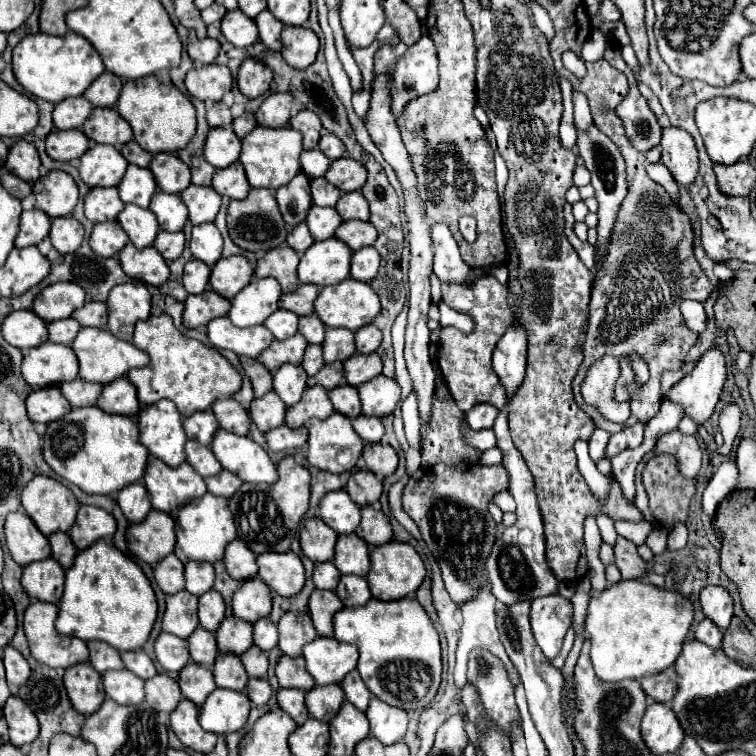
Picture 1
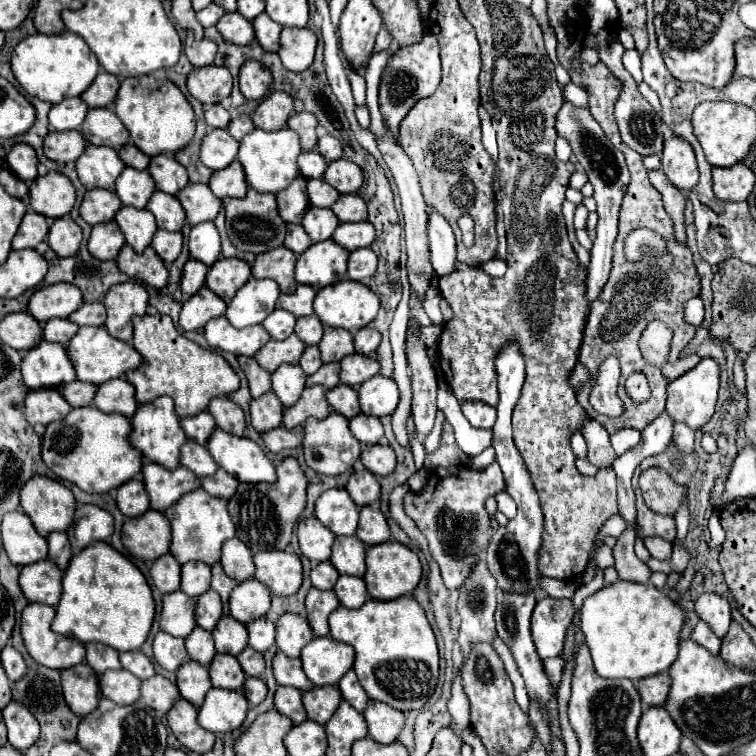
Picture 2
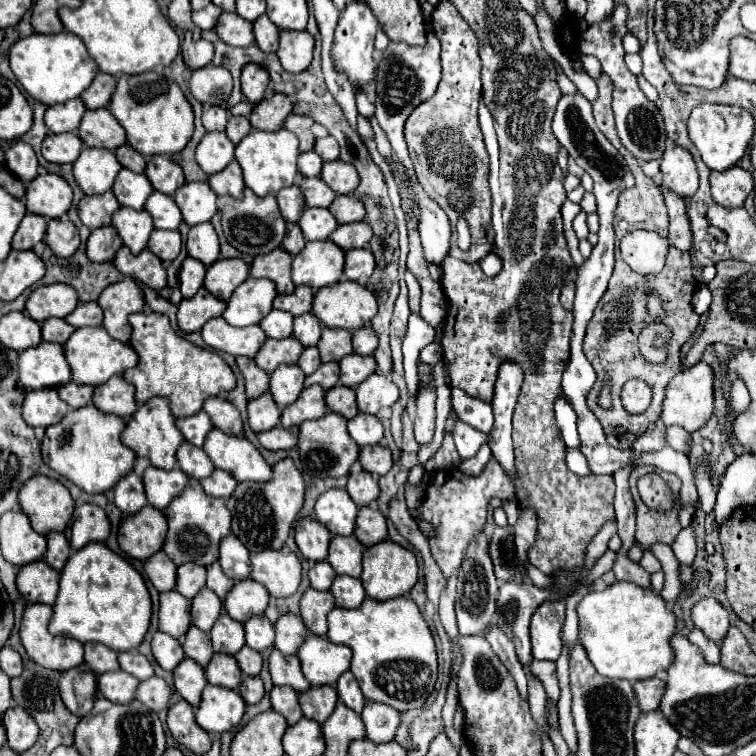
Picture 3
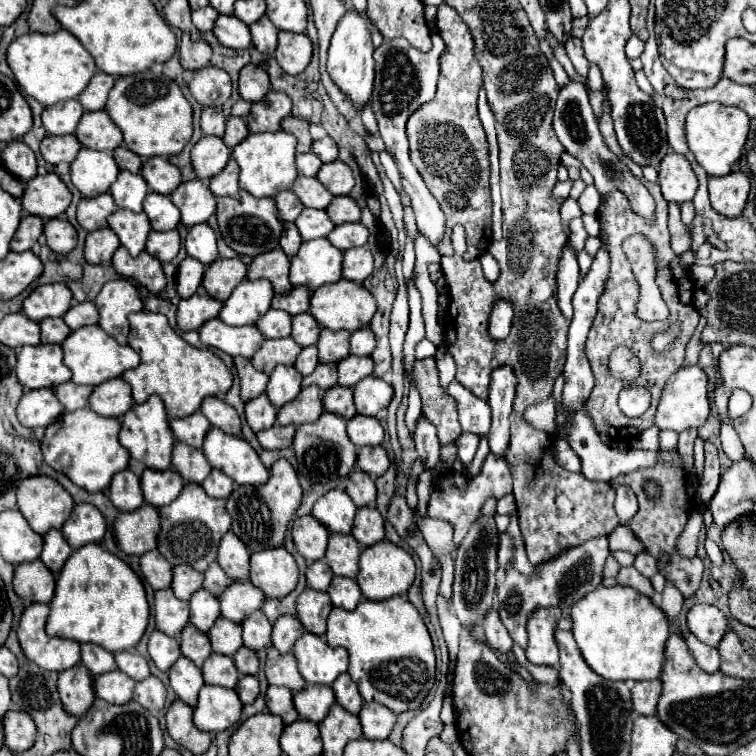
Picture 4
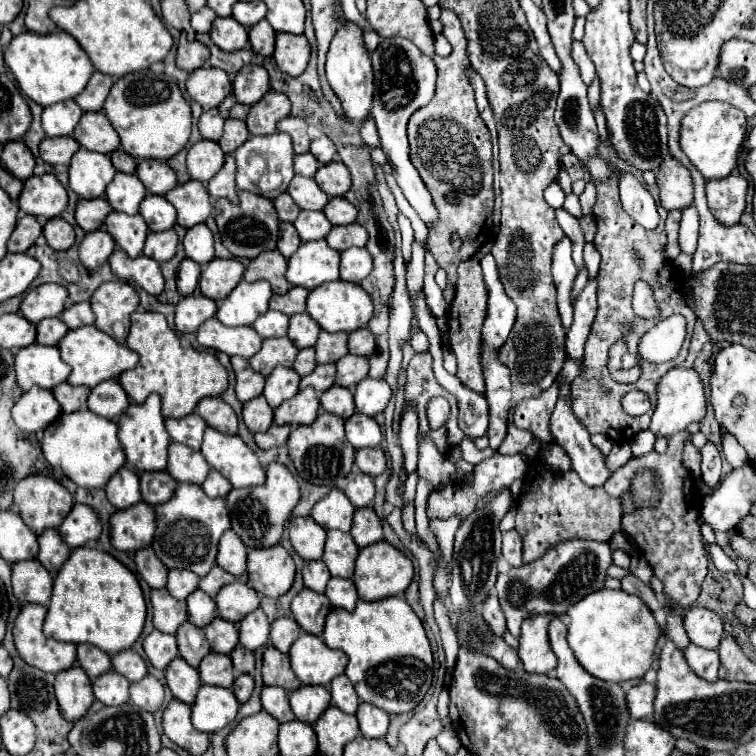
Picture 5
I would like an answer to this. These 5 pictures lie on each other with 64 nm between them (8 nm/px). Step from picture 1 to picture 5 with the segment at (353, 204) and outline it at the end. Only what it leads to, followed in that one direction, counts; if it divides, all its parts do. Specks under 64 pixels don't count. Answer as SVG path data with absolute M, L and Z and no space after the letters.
M330 198L322 212L334 226L356 222L356 208L346 198Z

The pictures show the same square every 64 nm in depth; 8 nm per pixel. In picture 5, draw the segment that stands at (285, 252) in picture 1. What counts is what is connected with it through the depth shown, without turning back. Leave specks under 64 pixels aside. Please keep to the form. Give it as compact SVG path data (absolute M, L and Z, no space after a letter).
M264 252L260 254L256 260L252 260L244 272L244 280L246 282L256 282L256 280L268 280L272 284L272 292L274 294L284 294L288 292L292 286L288 284L288 280L284 280L284 272L286 272L288 260L278 252Z

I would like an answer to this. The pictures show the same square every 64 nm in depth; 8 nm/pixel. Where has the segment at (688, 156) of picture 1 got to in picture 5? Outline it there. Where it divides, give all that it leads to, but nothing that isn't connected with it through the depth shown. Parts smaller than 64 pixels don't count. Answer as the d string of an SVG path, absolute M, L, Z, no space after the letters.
M674 158L664 160L656 174L660 204L670 210L684 210L692 204L692 178L690 172Z

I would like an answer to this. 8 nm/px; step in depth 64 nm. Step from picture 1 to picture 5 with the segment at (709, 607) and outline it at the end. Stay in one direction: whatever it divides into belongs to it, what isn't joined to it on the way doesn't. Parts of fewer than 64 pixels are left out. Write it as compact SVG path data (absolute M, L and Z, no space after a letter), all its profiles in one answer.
M692 606L684 614L682 622L684 622L684 630L692 644L706 648L706 650L718 648L718 644L724 636L724 624L716 612L708 610L708 608Z

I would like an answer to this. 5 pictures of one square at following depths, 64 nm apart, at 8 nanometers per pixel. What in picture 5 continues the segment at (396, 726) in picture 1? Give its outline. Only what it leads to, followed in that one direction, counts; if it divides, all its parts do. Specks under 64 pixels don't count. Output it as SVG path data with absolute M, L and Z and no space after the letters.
M360 704L356 710L356 718L364 738L384 738L390 724L388 714L372 704Z

